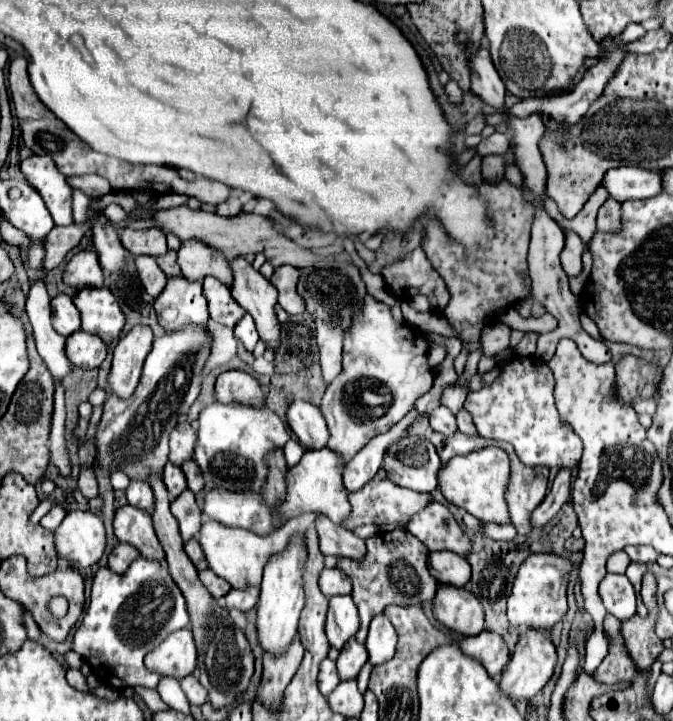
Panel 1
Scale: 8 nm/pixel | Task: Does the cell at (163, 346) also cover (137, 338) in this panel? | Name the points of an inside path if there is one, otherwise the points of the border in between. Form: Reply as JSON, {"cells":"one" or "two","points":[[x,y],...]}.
{"cells":"two","points":[[110,393],[115,398],[121,400],[129,399],[134,394],[140,382],[146,357],[152,350],[155,335]]}

